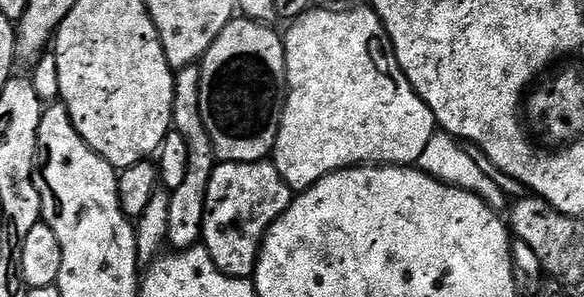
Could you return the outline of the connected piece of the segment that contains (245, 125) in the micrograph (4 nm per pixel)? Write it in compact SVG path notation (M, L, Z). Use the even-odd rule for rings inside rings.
M235 17L225 26L223 31L219 33L219 37L215 37L215 41L211 45L211 49L207 49L205 58L200 60L201 84L199 85L199 113L203 117L203 125L207 125L207 133L213 142L214 156L222 163L259 163L268 160L273 153L273 146L277 140L279 133L279 125L281 124L281 111L285 108L285 41L282 32L279 30L272 31L274 28L268 23L257 23L253 19L244 17Z

